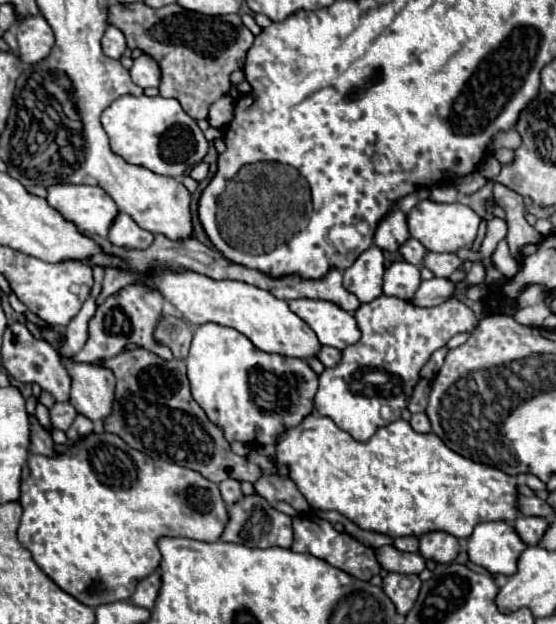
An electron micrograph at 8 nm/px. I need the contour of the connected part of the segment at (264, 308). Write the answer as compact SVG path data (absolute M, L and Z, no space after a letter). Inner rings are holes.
M188 271L164 273L160 291L192 325L218 323L224 327L232 327L238 333L244 333L244 337L248 337L252 345L256 345L264 353L314 359L322 349L320 341L316 341L316 333L312 333L312 329L308 329L308 325L288 309L286 301L280 301L272 297L272 293L254 285L232 279L214 281L206 275Z

